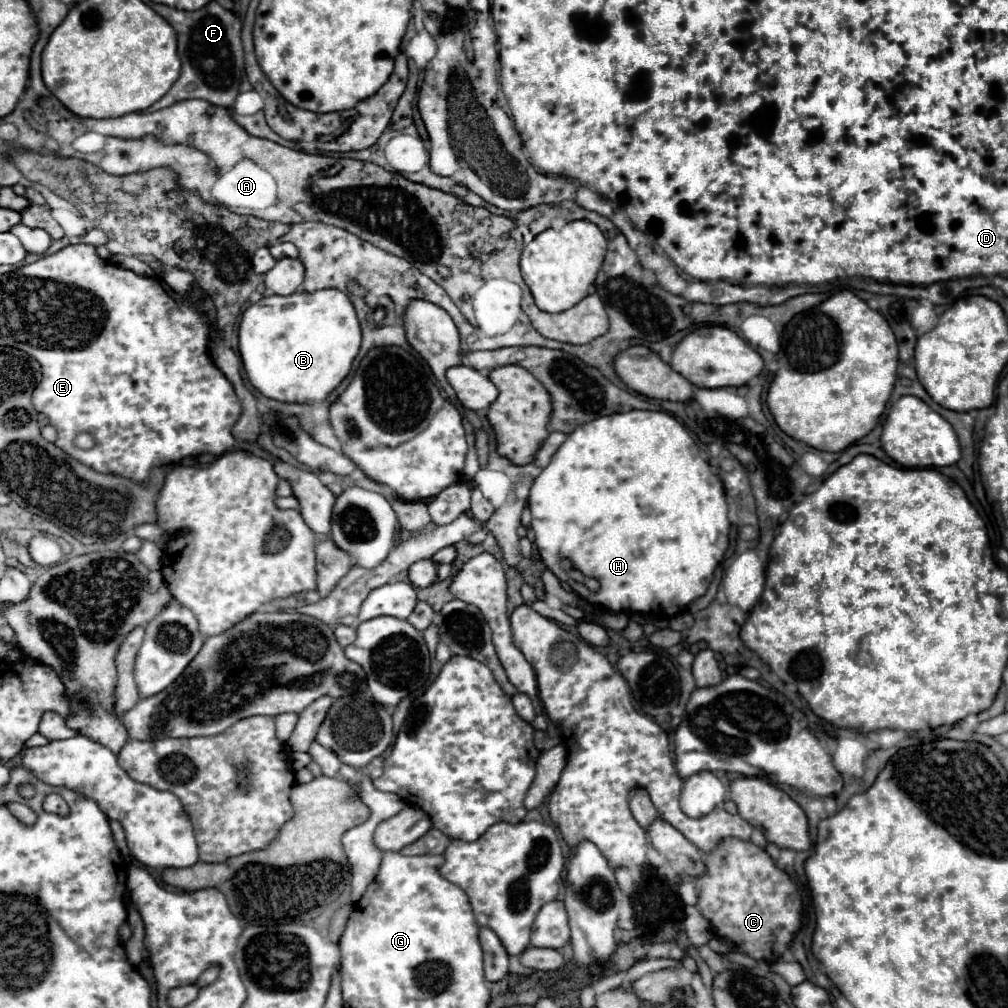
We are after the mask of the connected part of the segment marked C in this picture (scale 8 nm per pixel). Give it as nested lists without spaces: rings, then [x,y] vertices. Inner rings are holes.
[[[734,837],[722,839],[714,849],[710,849],[710,853],[704,853],[702,863],[706,867],[704,873],[694,877],[694,885],[698,891],[696,905],[702,917],[712,925],[714,933],[718,933],[720,941],[756,961],[774,963],[776,959],[784,957],[794,935],[802,927],[802,893],[792,877],[782,867],[778,867],[764,849],[760,849],[752,841],[742,841]]]

